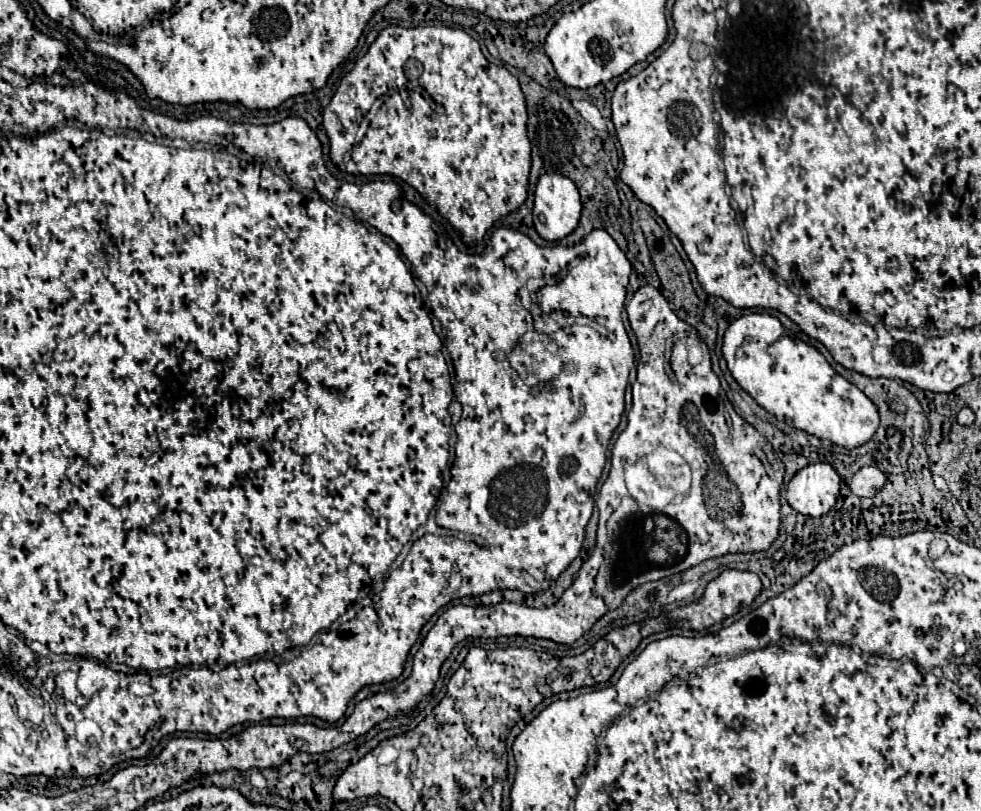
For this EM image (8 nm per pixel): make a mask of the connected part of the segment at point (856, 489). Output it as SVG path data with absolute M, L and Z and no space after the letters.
M864 466L852 476L850 488L860 498L874 498L882 490L884 482L886 482L884 472L880 472L876 466Z

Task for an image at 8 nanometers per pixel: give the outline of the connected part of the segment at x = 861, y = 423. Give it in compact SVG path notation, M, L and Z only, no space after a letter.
M752 312L734 320L724 334L722 352L734 380L742 386L742 390L748 392L766 412L774 414L778 420L788 420L794 428L838 444L842 448L858 448L866 444L878 430L880 416L876 404L862 390L842 378L816 348L794 338L792 332L786 330L776 316Z

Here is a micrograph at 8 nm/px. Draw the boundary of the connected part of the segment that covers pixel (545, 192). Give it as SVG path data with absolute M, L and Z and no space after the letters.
M558 172L540 176L540 180L536 184L536 192L534 192L532 218L534 218L534 228L538 230L538 234L544 240L560 240L560 238L568 236L578 226L580 212L582 212L580 194L578 194L576 184L570 178L558 174Z

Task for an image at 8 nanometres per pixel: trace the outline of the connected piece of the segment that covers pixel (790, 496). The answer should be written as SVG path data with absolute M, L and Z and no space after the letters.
M818 462L802 468L786 488L788 504L804 516L824 516L840 494L840 476L830 464Z

